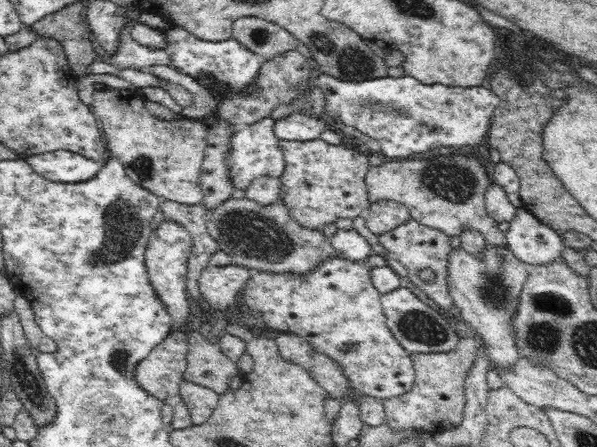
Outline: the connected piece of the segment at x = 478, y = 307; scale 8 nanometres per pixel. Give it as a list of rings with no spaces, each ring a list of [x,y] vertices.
[[[453,249],[449,253],[449,295],[461,309],[461,315],[477,329],[477,335],[481,337],[485,351],[494,361],[495,367],[513,368],[520,355],[515,344],[512,315],[530,268],[527,263],[519,261],[510,249],[505,253],[507,263],[499,263],[497,253],[487,249],[487,263],[481,263],[470,253],[465,253],[464,249]]]

